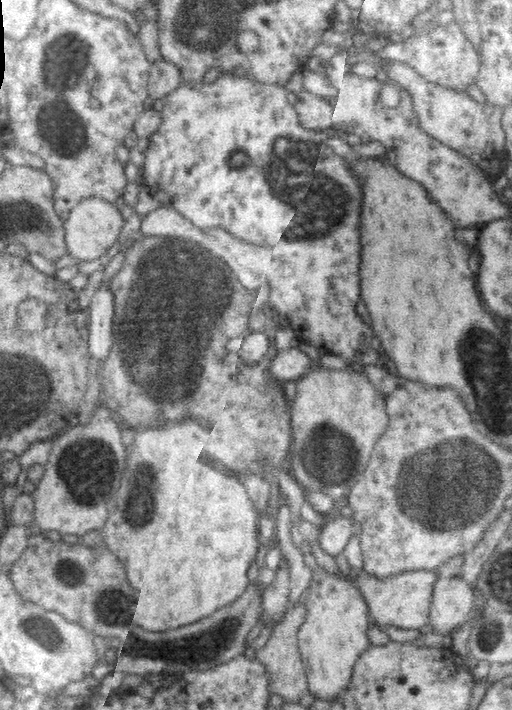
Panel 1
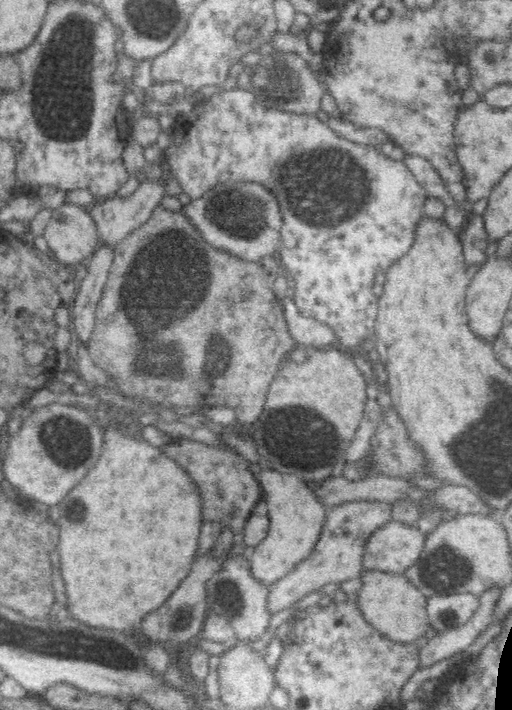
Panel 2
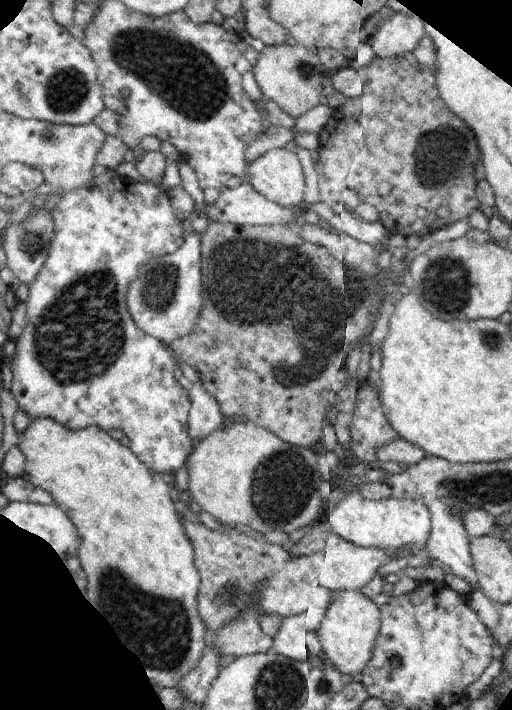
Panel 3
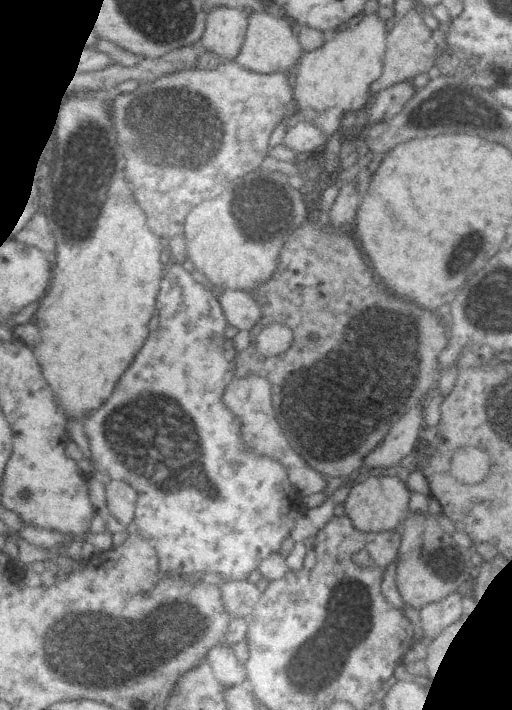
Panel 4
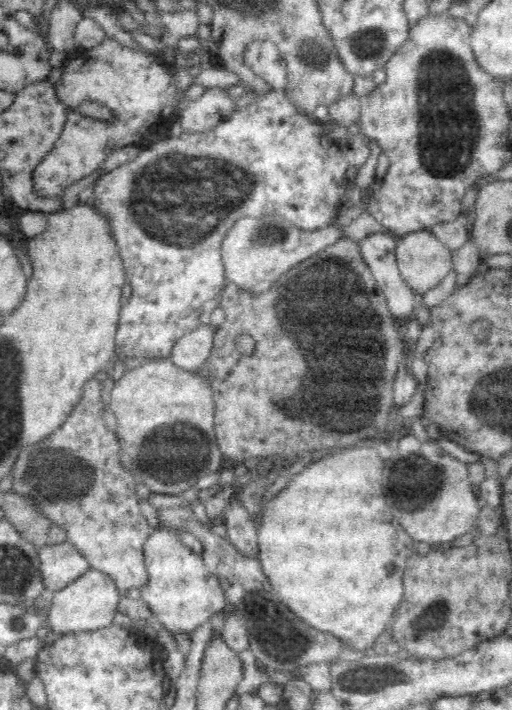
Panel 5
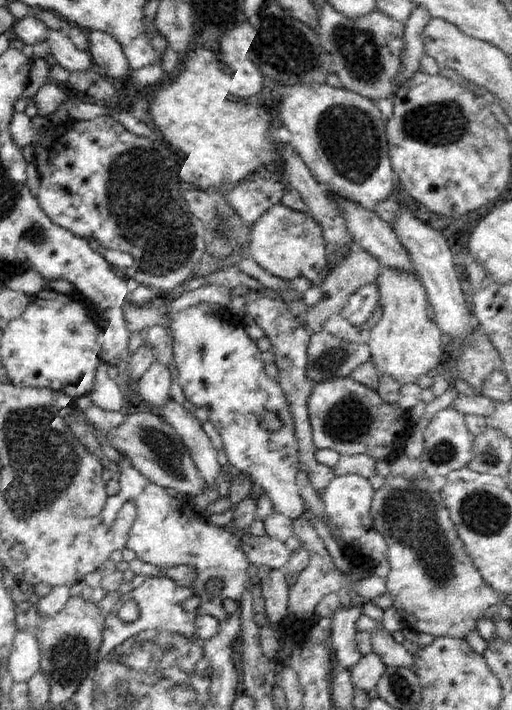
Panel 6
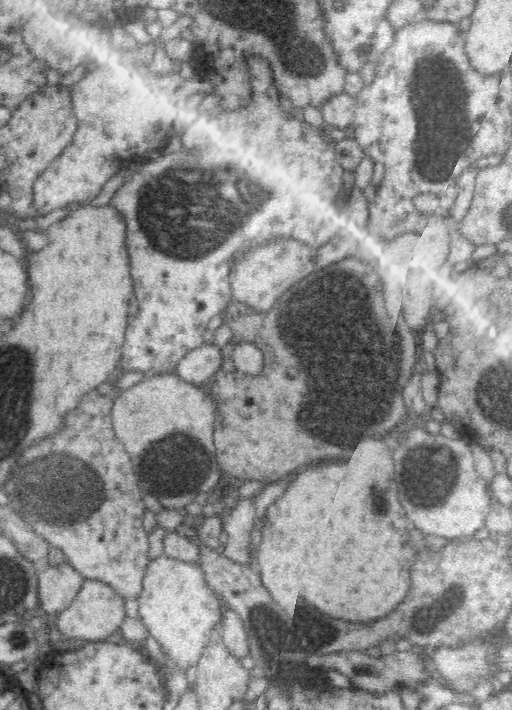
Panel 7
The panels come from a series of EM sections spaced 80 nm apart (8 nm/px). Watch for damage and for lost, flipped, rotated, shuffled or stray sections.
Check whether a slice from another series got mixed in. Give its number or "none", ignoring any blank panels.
6

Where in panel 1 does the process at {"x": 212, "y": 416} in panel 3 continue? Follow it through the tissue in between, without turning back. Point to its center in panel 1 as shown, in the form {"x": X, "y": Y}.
{"x": 290, "y": 364}

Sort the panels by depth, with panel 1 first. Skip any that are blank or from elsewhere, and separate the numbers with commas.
1, 4, 7, 5, 3, 2

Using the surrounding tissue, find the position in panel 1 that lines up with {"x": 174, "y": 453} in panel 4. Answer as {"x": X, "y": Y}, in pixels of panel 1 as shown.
{"x": 294, "y": 177}

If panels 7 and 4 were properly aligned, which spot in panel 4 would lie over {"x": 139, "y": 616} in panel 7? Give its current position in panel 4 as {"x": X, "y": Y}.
{"x": 307, "y": 57}

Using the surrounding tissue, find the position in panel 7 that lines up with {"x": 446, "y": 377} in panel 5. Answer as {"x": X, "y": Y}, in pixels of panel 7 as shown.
{"x": 456, "y": 370}

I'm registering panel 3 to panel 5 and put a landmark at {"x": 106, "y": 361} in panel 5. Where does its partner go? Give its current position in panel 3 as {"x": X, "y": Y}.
{"x": 166, "y": 486}

